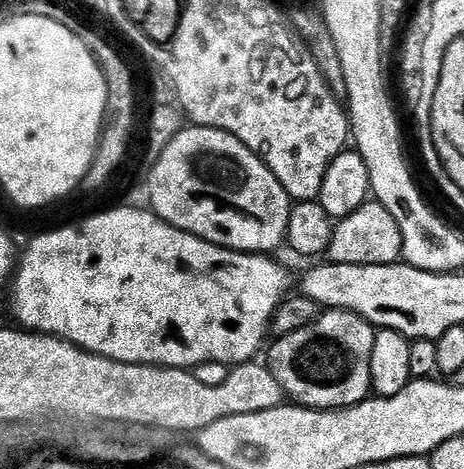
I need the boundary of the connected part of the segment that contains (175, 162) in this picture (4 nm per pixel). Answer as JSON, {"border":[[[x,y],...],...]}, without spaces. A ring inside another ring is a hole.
{"border":[[[188,125],[165,147],[165,151],[155,156],[152,172],[146,176],[151,190],[151,210],[159,219],[182,229],[207,243],[219,247],[229,247],[232,251],[249,253],[272,253],[279,243],[288,238],[290,213],[293,200],[288,198],[286,189],[270,173],[266,164],[256,156],[238,137],[213,127]]]}

